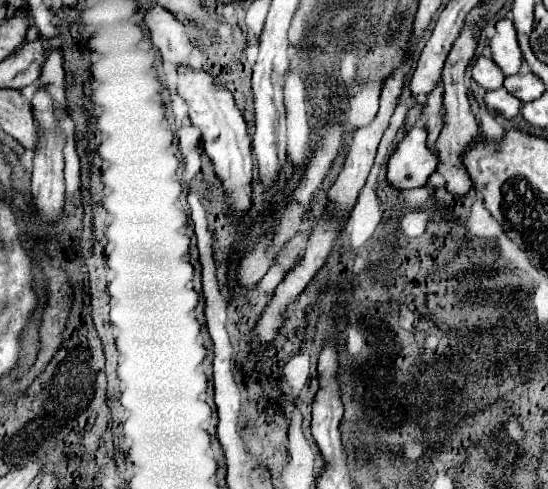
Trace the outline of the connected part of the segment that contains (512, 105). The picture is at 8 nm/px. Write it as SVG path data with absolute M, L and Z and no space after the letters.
M498 88L498 90L486 92L484 102L486 102L488 110L494 110L494 112L502 114L504 118L514 118L520 112L520 108L522 108L522 100L512 96L506 88Z

